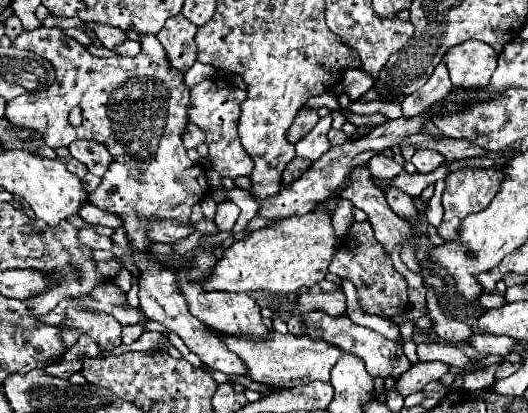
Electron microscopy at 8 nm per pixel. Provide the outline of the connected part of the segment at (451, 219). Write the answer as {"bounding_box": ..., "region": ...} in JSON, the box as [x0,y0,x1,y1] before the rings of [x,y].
{"bounding_box":[437,169,503,239],"region":[[[459,169],[451,177],[445,179],[445,183],[447,183],[447,187],[443,191],[445,215],[443,215],[441,225],[437,227],[437,233],[441,239],[453,239],[453,235],[457,235],[457,227],[459,227],[461,219],[465,215],[481,211],[481,207],[485,207],[489,203],[489,199],[493,199],[493,195],[497,193],[497,187],[501,185],[501,175],[503,175],[503,171],[495,171],[495,169]]]}

